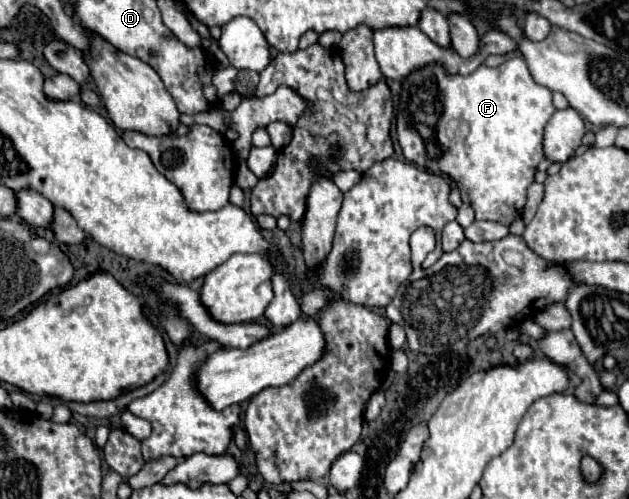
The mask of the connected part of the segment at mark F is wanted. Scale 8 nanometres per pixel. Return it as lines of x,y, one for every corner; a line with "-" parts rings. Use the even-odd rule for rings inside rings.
511,58
511,60
503,62
503,64
499,64
497,68
489,68
489,66
481,64
481,66
479,66
473,74
469,74
469,76
449,76
449,78
447,78
447,72
445,72
441,66
435,64
435,66
427,66
425,70
413,72
411,76
407,76
407,80
403,80
403,92
401,92
399,112
397,112
397,138
399,138
399,144
401,144
403,154
405,154
407,160
415,162
417,166
421,166
421,168
425,168
425,170
429,170
429,172
445,172
445,174
449,174
449,176
457,182
457,186
459,186
459,190
461,190
461,196
463,196
463,202
469,204
469,206
473,206
477,220
493,220
493,222
499,222
499,224
509,226
511,222
515,222
515,220
521,218
523,206
525,206
525,202
527,202
527,188
535,182
537,164
539,164
541,158
545,156
545,154
543,154
543,130
545,130
545,124
547,124
553,112
555,112
555,110
553,110
551,90
547,90
545,86
539,86
539,84
531,78
531,72
527,70
527,64
523,62
523,58
-
433,74
435,74
435,86
437,86
437,90
439,90
439,102
443,102
441,114
439,114
439,122
431,120
431,116
429,116
429,102
427,102
427,98
429,98
429,90
427,90
427,88
429,88
429,76
433,78

